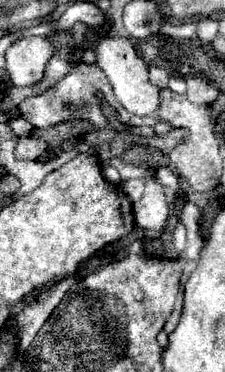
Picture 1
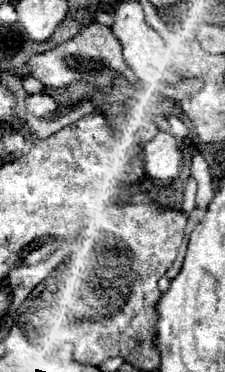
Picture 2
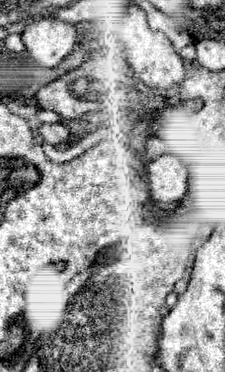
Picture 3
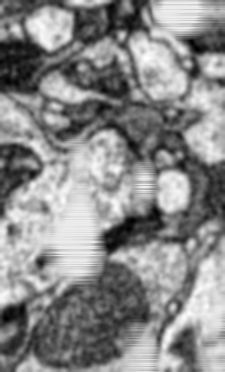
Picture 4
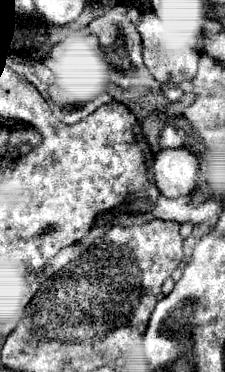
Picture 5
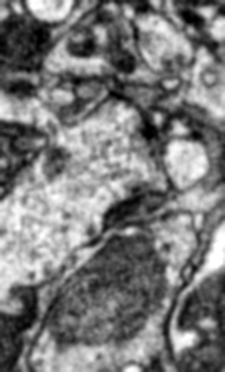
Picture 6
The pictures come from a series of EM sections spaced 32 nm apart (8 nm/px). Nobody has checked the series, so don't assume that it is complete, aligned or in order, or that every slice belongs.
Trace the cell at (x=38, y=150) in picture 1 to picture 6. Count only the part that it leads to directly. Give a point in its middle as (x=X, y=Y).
(x=64, y=98)

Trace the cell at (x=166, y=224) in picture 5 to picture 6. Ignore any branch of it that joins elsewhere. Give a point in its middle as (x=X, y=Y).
(x=115, y=313)

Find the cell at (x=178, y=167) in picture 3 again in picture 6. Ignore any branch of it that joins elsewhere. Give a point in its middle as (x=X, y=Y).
(x=187, y=162)

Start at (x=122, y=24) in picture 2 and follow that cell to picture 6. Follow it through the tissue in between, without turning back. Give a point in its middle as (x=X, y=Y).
(x=166, y=49)

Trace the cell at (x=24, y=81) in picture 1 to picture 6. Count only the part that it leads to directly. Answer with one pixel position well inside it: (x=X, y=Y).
(x=51, y=0)

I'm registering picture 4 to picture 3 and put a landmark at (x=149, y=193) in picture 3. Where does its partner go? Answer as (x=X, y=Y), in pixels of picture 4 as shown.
(x=152, y=204)

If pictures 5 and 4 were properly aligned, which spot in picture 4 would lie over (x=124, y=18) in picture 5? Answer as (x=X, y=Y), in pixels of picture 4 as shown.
(x=117, y=40)

